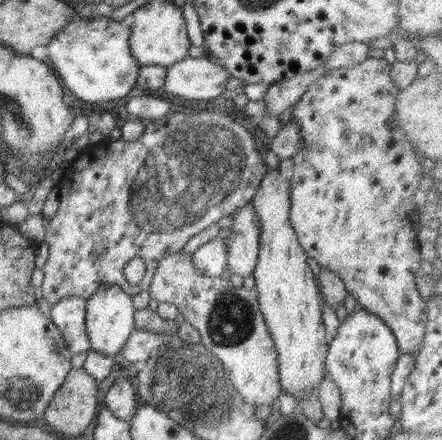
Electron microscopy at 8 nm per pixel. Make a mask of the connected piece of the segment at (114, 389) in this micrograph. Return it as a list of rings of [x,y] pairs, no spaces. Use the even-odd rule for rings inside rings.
[[[125,378],[117,379],[104,397],[104,405],[121,420],[130,422],[139,403],[138,393]]]

